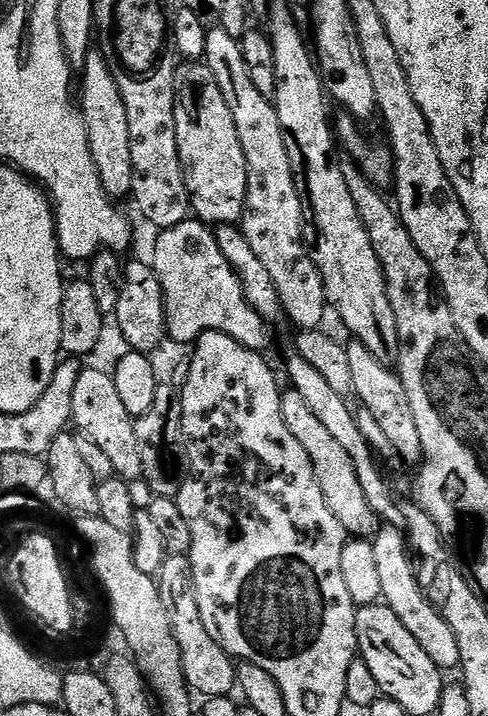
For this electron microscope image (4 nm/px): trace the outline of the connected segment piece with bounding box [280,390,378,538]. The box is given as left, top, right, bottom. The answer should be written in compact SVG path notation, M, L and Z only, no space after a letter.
M285 391L280 397L280 405L282 406L282 418L286 426L290 426L290 434L294 434L294 438L298 438L298 442L302 442L302 446L310 454L312 464L316 468L316 477L319 478L322 486L322 492L326 494L328 505L334 510L342 526L353 537L371 537L377 531L378 517L366 500L365 491L362 490L358 472L355 470L355 462L351 460L350 454L338 444L333 434L330 434L326 426L315 417L305 398L298 391Z

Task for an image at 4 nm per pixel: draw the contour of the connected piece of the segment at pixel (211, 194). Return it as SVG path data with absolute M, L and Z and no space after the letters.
M181 63L176 69L176 79L176 133L184 177L188 179L188 194L192 198L192 212L209 226L239 225L244 219L244 205L248 203L248 162L234 114L230 114L230 106L207 63Z

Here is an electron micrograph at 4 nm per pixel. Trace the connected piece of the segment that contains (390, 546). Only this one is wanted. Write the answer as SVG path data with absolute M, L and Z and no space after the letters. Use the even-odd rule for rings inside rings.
M381 527L374 536L374 558L378 558L378 574L382 577L383 603L398 614L398 618L418 638L418 642L430 654L430 658L436 663L437 668L460 668L460 650L456 641L456 634L444 617L436 611L434 605L428 601L422 584L416 581L416 572L408 561L406 551L406 540L396 528ZM401 536L401 537L400 537Z

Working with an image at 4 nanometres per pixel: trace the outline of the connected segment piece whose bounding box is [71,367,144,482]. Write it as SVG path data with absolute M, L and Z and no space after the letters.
M85 367L80 373L73 392L73 425L80 427L79 431L95 442L102 453L106 454L113 463L115 475L121 480L136 482L144 476L144 454L140 439L136 436L136 420L126 410L121 395L118 394L118 386L111 375L108 376L100 368Z

